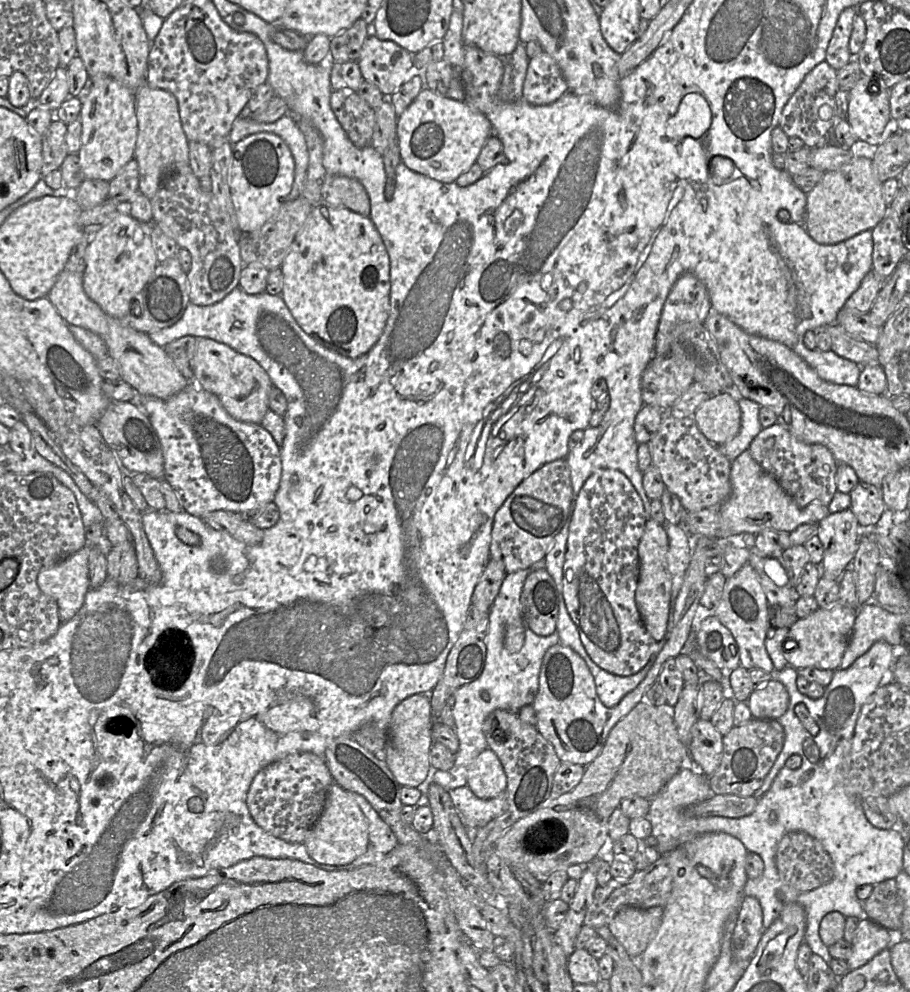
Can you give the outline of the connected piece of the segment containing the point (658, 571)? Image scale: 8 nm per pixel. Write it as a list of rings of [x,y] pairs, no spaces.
[[[648,517],[638,546],[639,576],[635,602],[647,631],[656,642],[662,640],[667,633],[672,590],[668,566],[669,539],[664,525]]]

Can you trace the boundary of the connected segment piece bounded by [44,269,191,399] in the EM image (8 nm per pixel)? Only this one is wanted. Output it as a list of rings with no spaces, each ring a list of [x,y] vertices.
[[[64,269],[44,298],[50,301],[66,323],[100,336],[107,346],[108,355],[120,369],[121,379],[145,398],[168,399],[191,382],[179,372],[164,348],[152,342],[148,334],[131,328],[124,320],[109,316],[93,302],[83,289],[83,274]]]

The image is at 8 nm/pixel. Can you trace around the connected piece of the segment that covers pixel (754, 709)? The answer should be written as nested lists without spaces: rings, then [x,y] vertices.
[[[777,679],[752,691],[746,701],[753,718],[778,720],[788,709],[789,694]]]

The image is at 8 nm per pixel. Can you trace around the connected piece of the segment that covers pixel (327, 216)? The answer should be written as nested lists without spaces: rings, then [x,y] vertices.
[[[327,203],[313,205],[312,212],[296,235],[280,269],[283,274],[282,298],[293,318],[305,333],[320,344],[349,358],[358,358],[366,354],[377,343],[389,316],[390,259],[383,239],[369,217],[355,213],[346,207],[337,207]]]

